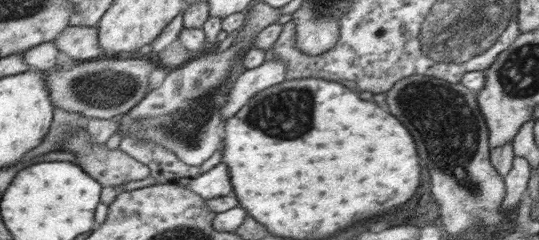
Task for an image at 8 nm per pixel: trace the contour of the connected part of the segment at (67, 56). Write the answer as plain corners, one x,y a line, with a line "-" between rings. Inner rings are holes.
69,26
53,44
57,45
65,61
91,61
105,57
99,41
100,27

